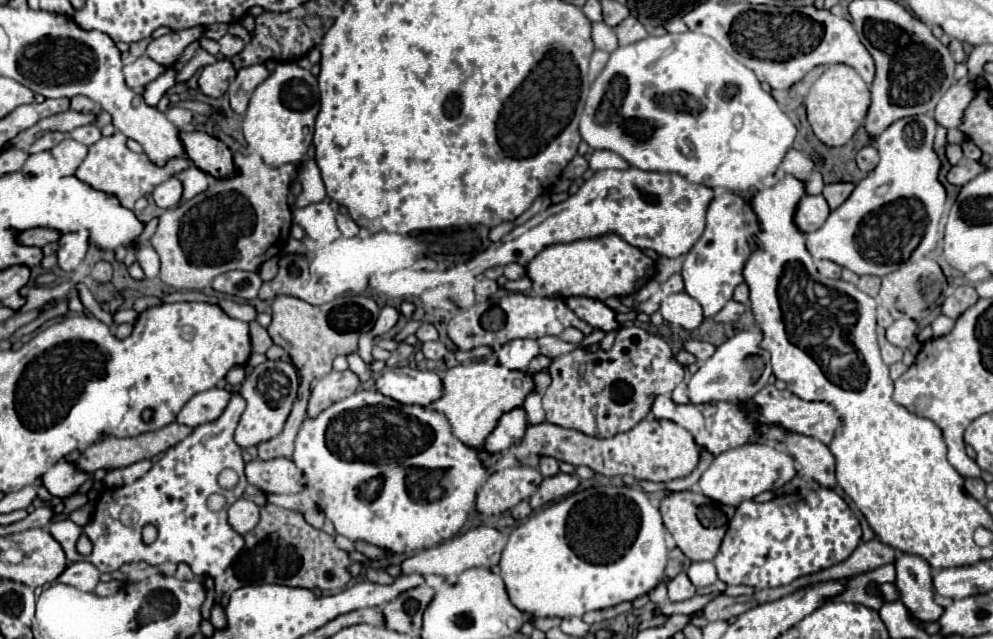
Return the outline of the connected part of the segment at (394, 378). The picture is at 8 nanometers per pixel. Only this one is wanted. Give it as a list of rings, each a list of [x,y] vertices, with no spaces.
[[[394,367],[384,371],[376,383],[376,391],[402,405],[430,405],[442,395],[442,379],[432,371],[410,367]]]

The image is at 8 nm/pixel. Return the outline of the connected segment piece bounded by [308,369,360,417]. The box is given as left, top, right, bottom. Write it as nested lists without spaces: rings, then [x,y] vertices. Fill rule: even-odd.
[[[332,371],[324,375],[314,387],[308,403],[308,417],[316,417],[322,409],[330,407],[334,401],[352,395],[360,387],[360,379],[354,371]]]

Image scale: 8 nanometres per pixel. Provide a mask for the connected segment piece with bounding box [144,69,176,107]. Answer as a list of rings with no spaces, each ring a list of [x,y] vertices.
[[[168,69],[166,73],[162,73],[162,77],[154,79],[150,85],[146,85],[144,101],[146,101],[150,107],[156,107],[158,101],[166,95],[166,91],[176,83],[176,81],[174,81],[174,75],[176,75],[176,71],[174,71],[174,69]]]

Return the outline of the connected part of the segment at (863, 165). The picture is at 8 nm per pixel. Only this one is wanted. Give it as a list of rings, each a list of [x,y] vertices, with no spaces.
[[[872,143],[866,145],[866,147],[862,147],[858,151],[858,155],[856,155],[856,163],[858,163],[858,167],[862,171],[872,171],[874,165],[878,163],[878,151],[876,151],[876,147]]]

